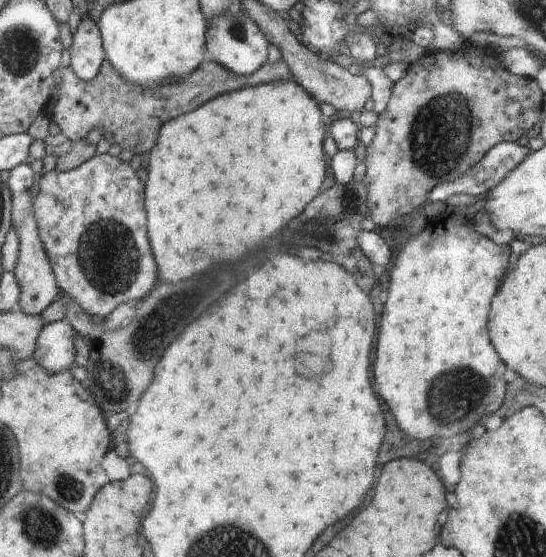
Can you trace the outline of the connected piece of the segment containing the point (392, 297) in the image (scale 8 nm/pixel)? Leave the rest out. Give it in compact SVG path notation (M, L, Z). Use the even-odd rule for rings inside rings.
M447 209L439 217L435 217L427 224L427 228L420 232L417 236L413 236L411 240L401 248L399 254L392 265L389 280L389 298L383 310L383 320L381 320L381 328L379 328L379 352L375 352L375 382L379 386L379 394L387 400L399 428L403 432L407 432L411 438L423 440L423 438L449 438L455 436L463 430L469 430L471 426L475 426L483 416L493 414L497 408L501 408L503 398L505 398L505 380L503 380L503 372L505 372L505 364L499 360L497 352L493 350L493 344L489 340L487 334L487 314L489 314L489 304L491 298L495 296L503 274L507 272L509 266L509 246L497 246L497 243L474 229L474 224L468 219L457 220L451 217L452 210Z

